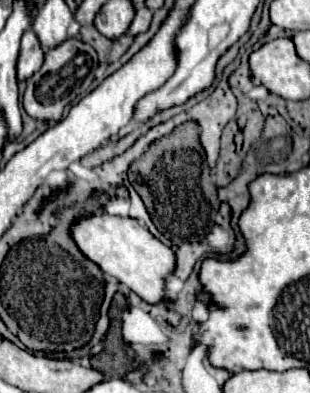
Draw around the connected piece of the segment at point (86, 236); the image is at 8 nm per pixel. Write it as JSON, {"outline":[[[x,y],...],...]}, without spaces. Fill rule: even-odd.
{"outline":[[[96,213],[76,221],[72,227],[72,237],[90,261],[94,261],[104,273],[116,277],[122,285],[132,289],[146,303],[158,305],[170,301],[166,295],[166,279],[176,269],[176,255],[168,245],[160,243],[148,231],[146,225],[138,223],[136,219],[122,219],[112,217],[108,213]]]}

